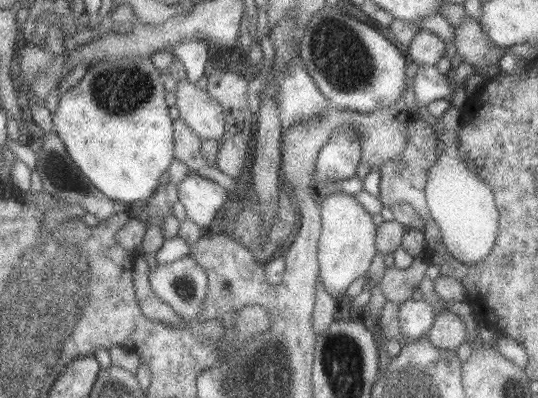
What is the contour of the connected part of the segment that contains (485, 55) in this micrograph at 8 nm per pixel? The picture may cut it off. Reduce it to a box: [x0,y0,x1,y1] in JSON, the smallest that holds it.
[453,16,503,72]

